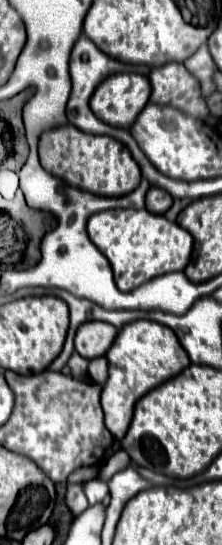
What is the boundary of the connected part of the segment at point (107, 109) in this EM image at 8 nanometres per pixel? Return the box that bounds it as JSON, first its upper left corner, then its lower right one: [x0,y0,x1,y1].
[91,73,151,129]

